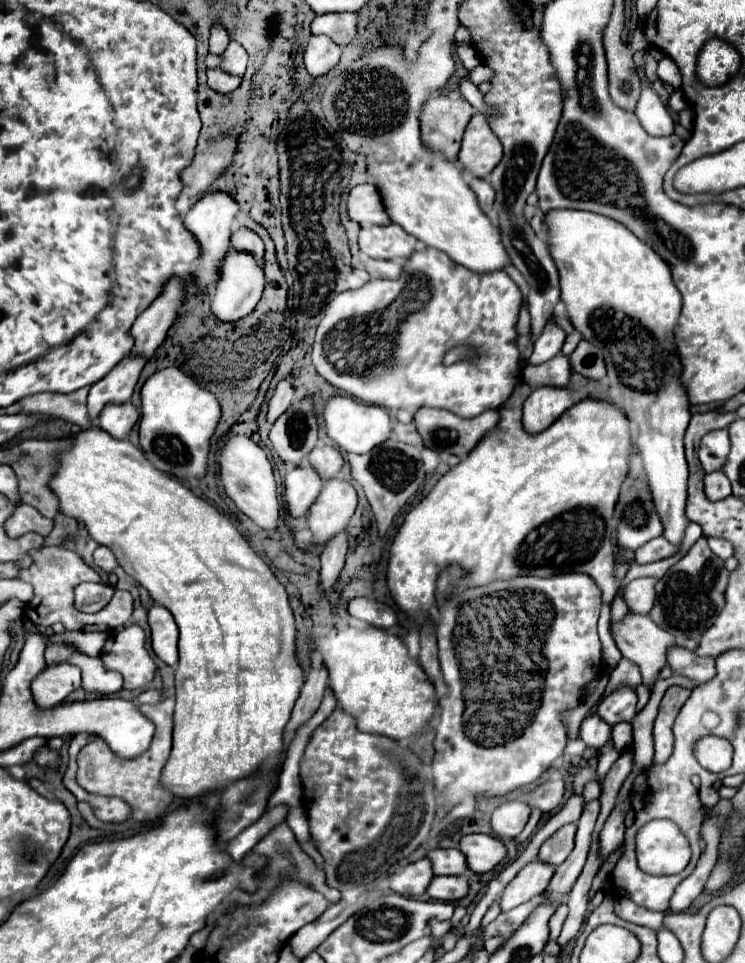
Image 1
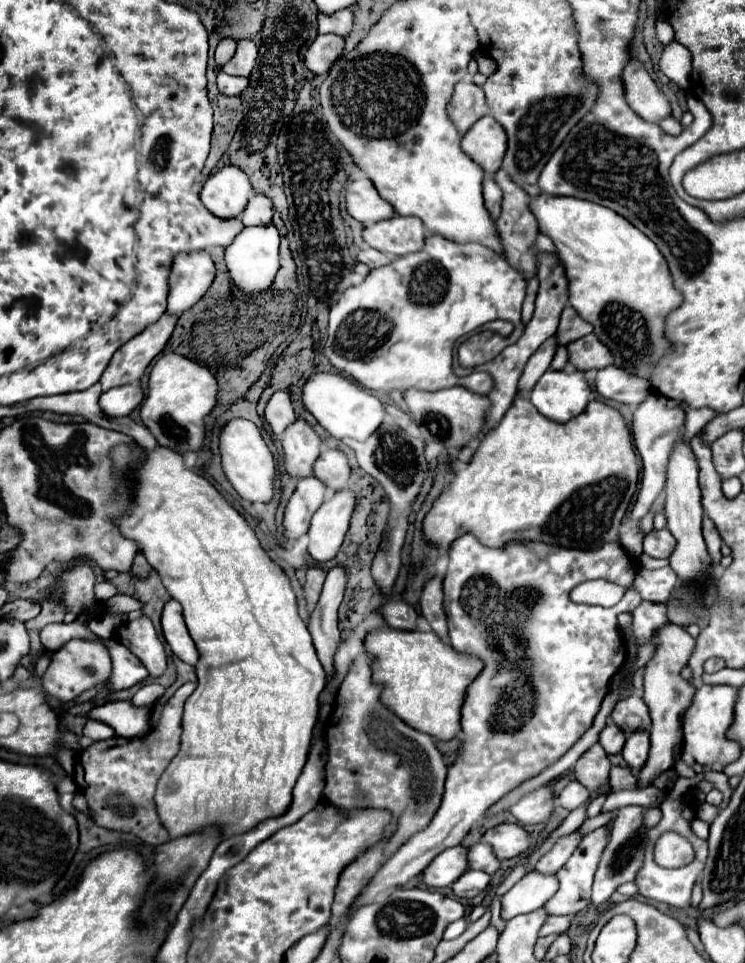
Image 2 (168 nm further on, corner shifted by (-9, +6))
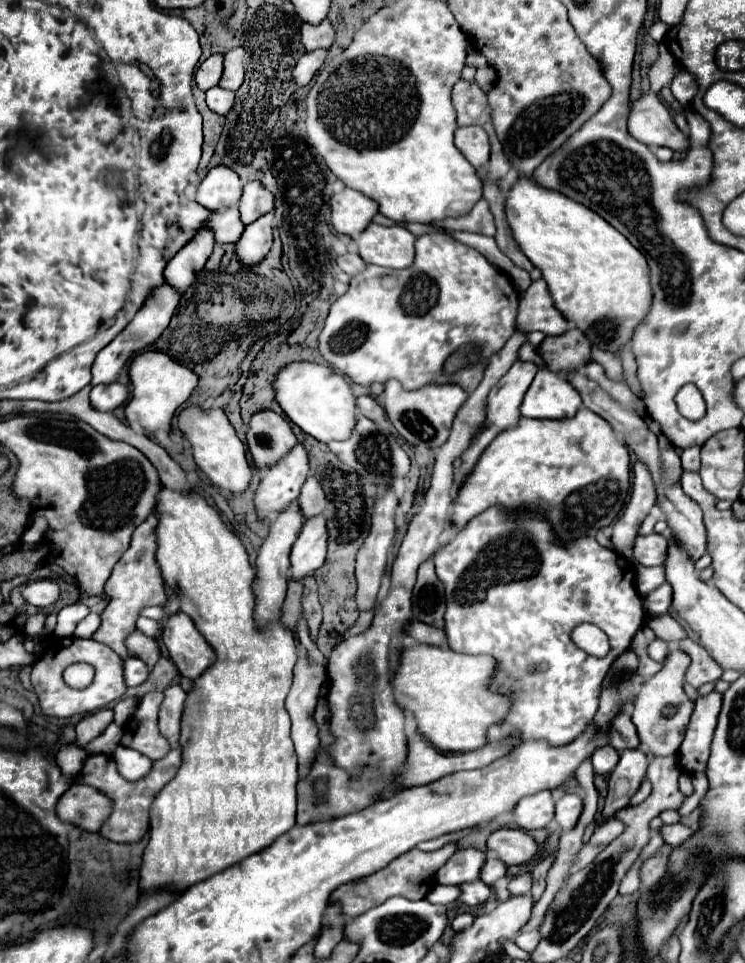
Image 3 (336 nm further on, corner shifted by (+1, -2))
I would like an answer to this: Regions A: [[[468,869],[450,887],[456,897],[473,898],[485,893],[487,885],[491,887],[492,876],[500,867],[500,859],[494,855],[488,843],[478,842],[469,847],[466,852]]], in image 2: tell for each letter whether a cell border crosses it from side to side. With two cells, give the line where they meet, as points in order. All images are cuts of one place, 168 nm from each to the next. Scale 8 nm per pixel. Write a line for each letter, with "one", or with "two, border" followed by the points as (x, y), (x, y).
A: two, border (468, 869), (483, 870), (491, 876)

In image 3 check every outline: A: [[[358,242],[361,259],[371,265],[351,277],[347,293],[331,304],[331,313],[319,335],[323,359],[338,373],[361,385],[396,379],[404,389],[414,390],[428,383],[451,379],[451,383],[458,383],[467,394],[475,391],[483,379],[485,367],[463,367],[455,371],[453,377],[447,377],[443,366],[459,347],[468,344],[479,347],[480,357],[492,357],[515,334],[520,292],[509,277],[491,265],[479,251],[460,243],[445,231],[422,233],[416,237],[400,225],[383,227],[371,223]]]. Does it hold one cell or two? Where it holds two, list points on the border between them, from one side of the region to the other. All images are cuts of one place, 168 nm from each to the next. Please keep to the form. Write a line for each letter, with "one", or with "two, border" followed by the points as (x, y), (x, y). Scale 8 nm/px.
A: two, border (417, 237), (415, 254), (410, 265), (399, 269), (371, 265)

